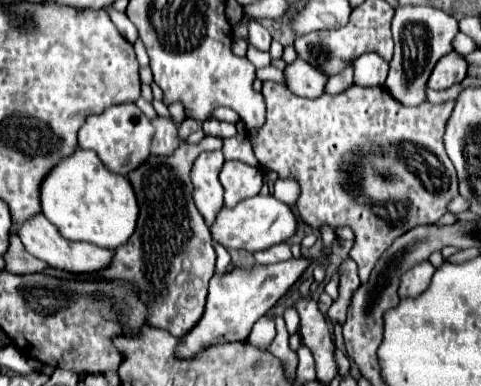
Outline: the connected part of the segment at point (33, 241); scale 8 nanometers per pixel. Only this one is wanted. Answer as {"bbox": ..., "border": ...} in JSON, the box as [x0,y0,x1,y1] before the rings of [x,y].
{"bbox":[18,215,112,273],"border":[[[36,215],[30,221],[26,221],[20,231],[18,231],[26,251],[42,261],[46,261],[50,267],[54,269],[62,269],[68,273],[96,273],[102,271],[104,267],[108,267],[108,263],[112,261],[112,251],[92,245],[92,243],[82,243],[82,241],[74,241],[70,243],[68,239],[64,239],[58,229],[44,217],[44,215]]]}

